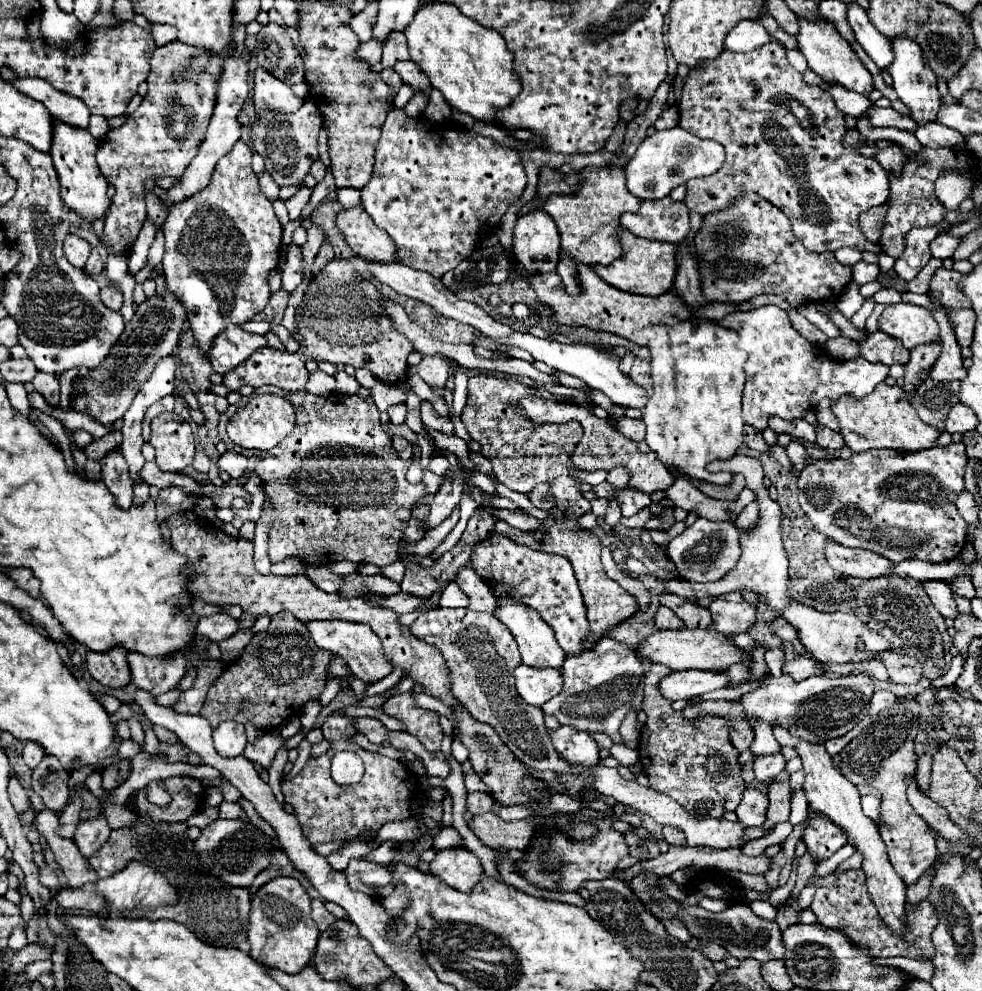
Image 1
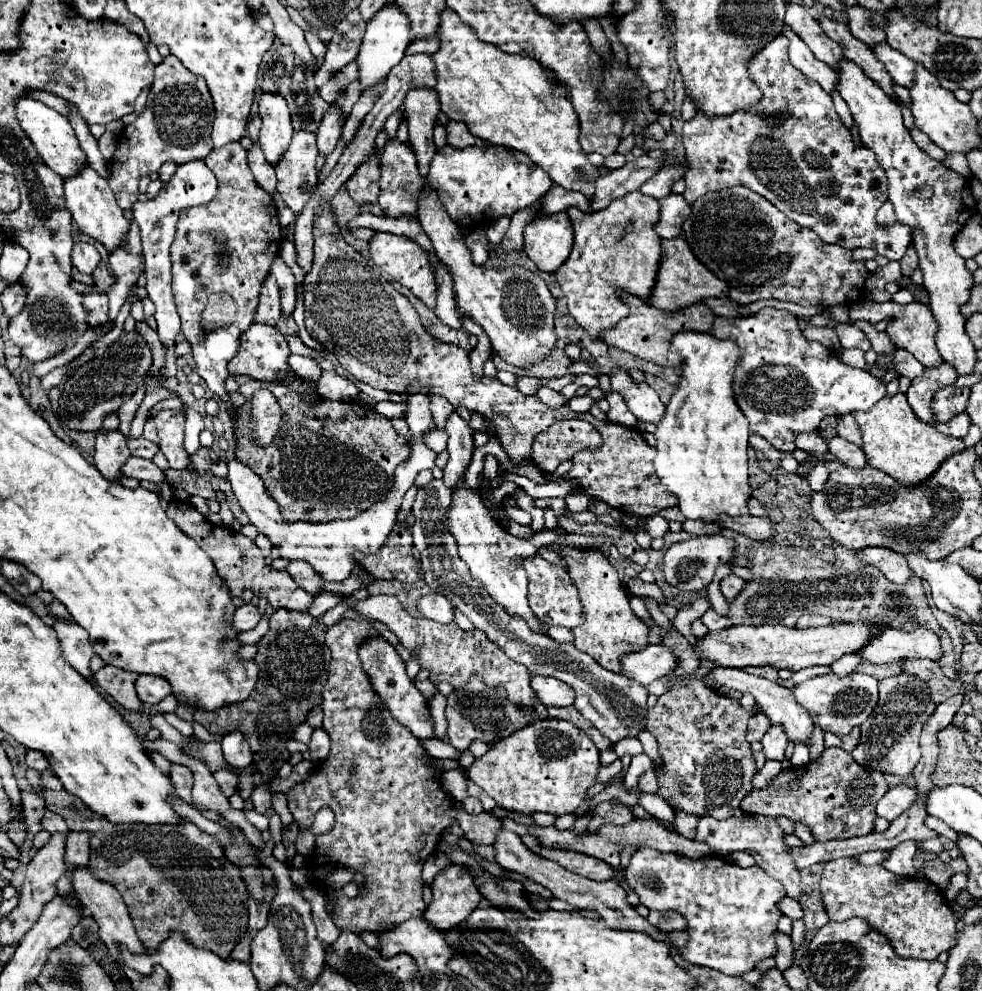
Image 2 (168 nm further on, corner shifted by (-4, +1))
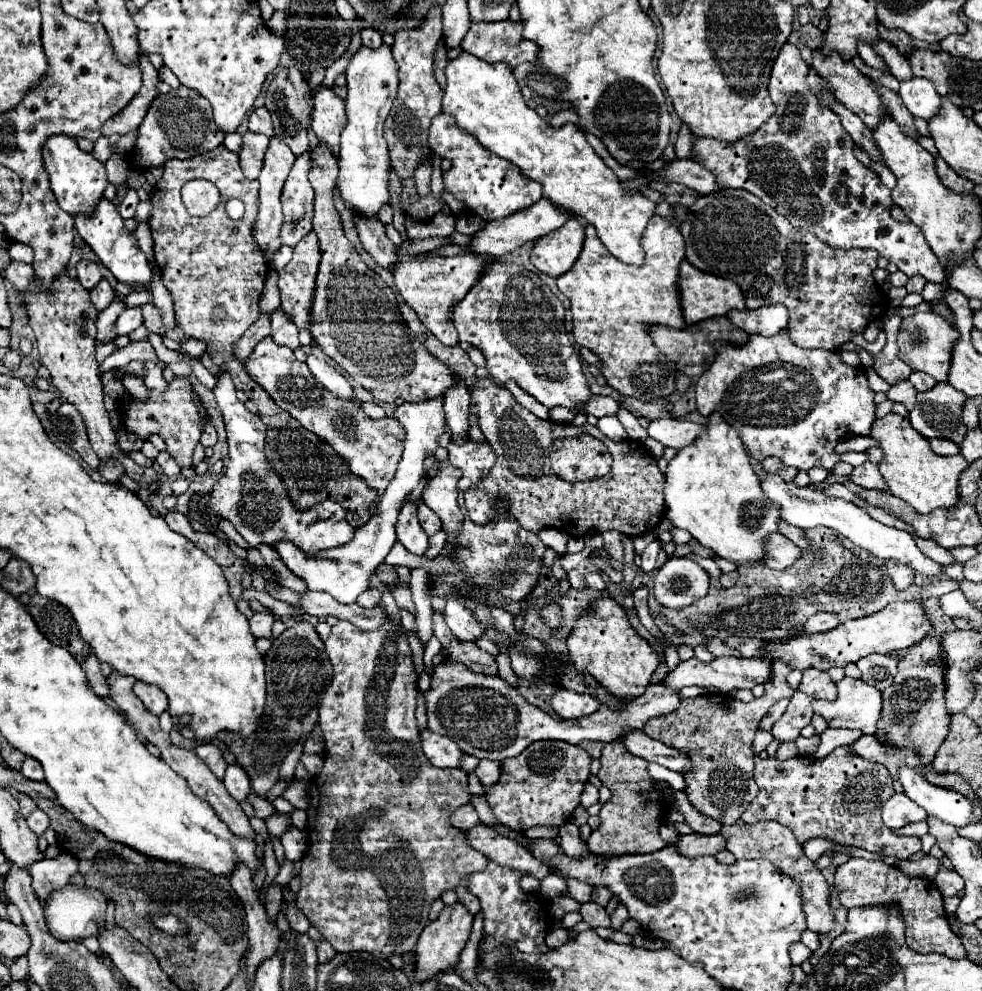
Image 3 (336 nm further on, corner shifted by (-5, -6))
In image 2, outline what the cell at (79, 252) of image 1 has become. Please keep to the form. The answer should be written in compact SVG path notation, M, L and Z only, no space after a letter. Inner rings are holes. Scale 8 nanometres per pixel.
M77 243L73 247L73 255L71 257L73 257L73 265L77 267L77 271L89 273L89 275L97 269L97 263L101 261L97 249L93 245L89 245L89 243Z

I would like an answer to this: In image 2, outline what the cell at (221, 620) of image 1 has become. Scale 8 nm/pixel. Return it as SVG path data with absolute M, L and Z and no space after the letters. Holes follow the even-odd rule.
M245 603L243 607L239 607L235 611L235 619L233 619L233 627L241 633L241 631L251 631L257 627L261 615L259 609L253 603Z

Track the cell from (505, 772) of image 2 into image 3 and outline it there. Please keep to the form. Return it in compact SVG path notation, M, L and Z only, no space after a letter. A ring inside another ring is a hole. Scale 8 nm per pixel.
M538 740L522 754L502 760L498 782L484 788L482 796L488 800L494 816L514 830L526 830L538 824L562 826L580 806L580 794L590 778L590 762L592 758L580 746L558 740Z

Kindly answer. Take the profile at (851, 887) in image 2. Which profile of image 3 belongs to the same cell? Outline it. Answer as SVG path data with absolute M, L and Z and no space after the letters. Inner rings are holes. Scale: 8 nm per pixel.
M850 858L842 866L836 868L834 874L834 888L838 892L840 904L850 908L862 908L862 906L886 906L894 904L900 908L904 922L906 922L906 946L918 954L944 954L948 958L966 958L966 948L962 946L960 938L952 932L944 900L940 890L932 880L906 876L894 866L888 866L880 860L864 860L864 858Z

